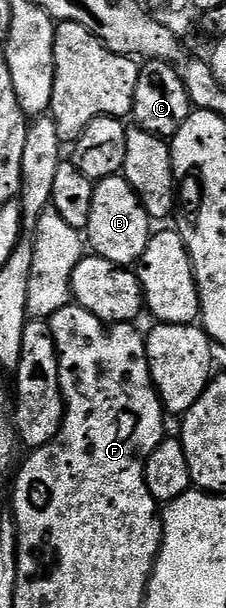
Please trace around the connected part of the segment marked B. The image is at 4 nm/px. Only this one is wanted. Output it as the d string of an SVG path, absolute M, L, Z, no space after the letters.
M124 174L98 179L93 185L91 217L87 228L87 243L92 254L102 255L107 261L120 267L129 267L141 262L151 238L151 220L141 199L125 180Z

